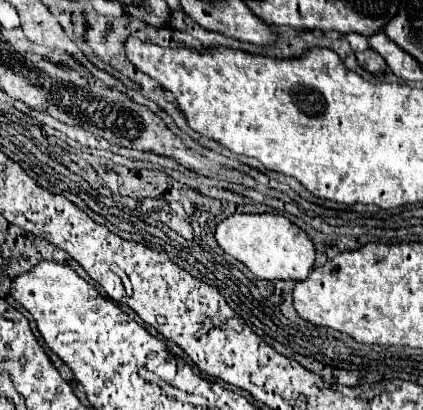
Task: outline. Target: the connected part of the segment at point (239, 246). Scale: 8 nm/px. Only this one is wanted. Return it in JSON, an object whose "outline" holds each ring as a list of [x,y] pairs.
{"outline":[[[232,214],[218,222],[214,234],[218,246],[240,260],[262,280],[304,280],[314,270],[314,244],[304,230],[280,214]]]}

